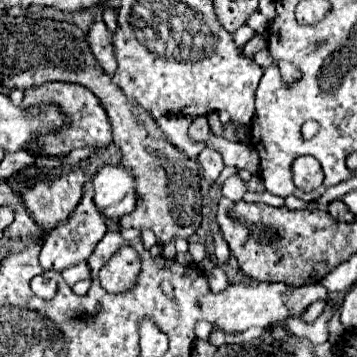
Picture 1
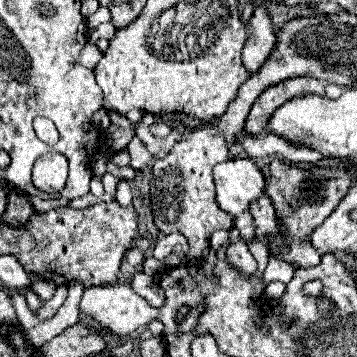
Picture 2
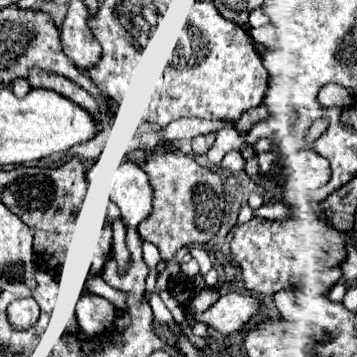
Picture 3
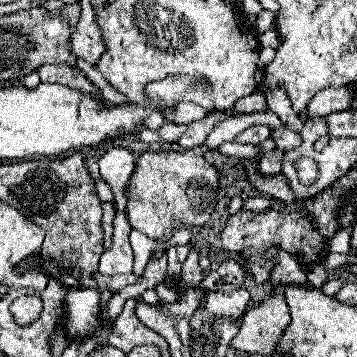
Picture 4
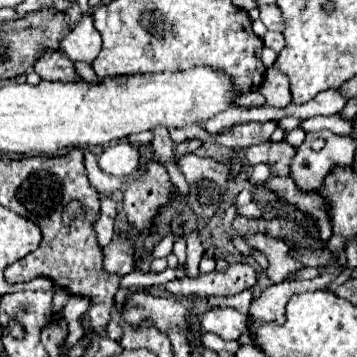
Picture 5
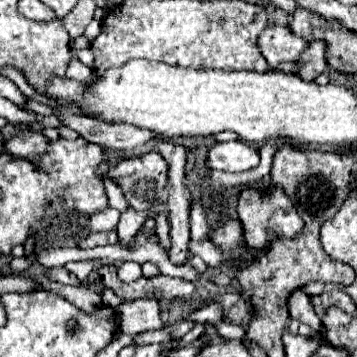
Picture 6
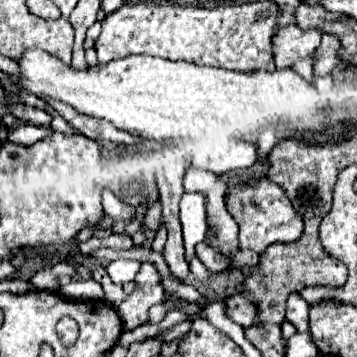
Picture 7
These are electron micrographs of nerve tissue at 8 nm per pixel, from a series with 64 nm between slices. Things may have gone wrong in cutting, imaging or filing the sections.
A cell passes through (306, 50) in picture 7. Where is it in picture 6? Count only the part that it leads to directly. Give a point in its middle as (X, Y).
(280, 44)

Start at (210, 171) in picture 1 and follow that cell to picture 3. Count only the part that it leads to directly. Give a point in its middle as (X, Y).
(234, 161)

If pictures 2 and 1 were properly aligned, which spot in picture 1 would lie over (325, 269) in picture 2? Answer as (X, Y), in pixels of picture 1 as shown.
(31, 269)

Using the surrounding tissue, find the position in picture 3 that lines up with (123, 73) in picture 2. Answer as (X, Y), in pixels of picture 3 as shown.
(238, 82)

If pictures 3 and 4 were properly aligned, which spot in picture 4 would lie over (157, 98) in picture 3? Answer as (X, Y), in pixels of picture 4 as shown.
(148, 87)

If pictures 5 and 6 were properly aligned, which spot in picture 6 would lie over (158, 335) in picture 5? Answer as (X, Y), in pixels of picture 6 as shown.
(198, 335)

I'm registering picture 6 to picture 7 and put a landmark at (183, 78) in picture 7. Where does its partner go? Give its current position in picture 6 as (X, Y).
(177, 80)

